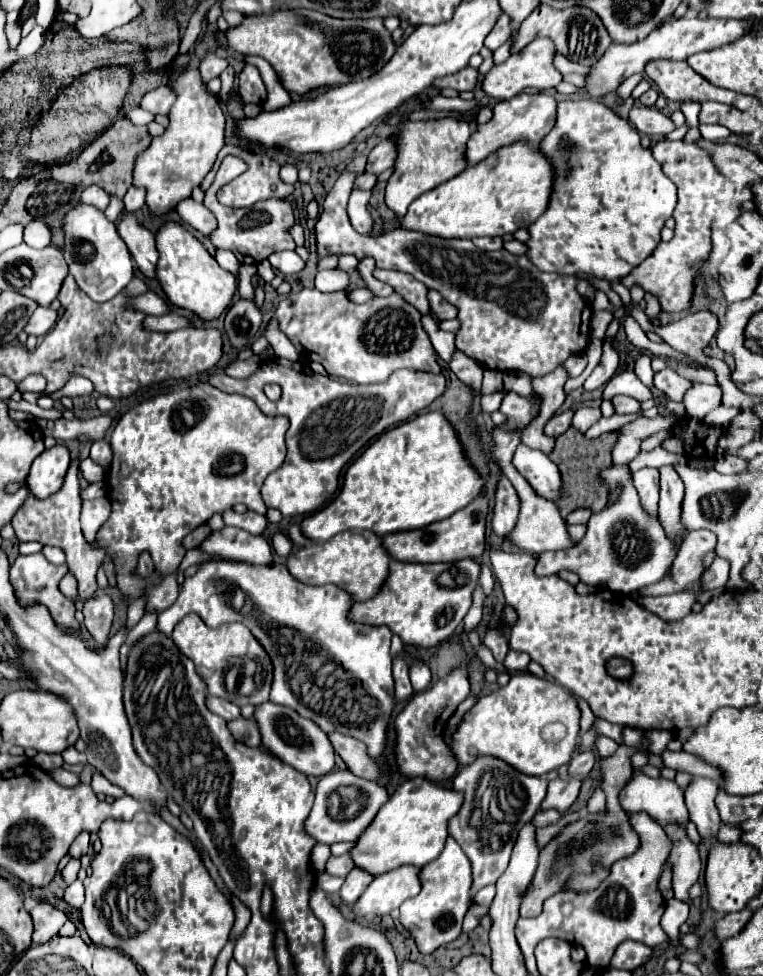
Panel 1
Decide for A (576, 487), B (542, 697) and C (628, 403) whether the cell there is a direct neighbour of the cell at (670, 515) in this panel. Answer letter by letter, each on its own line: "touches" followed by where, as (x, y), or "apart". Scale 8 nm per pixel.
A: apart
B: apart
C: apart

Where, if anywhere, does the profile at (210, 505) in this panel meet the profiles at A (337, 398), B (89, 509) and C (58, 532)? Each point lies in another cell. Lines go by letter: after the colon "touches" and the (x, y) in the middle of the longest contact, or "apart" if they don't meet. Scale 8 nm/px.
A: touches (264, 413)
B: touches (107, 519)
C: touches (101, 546)

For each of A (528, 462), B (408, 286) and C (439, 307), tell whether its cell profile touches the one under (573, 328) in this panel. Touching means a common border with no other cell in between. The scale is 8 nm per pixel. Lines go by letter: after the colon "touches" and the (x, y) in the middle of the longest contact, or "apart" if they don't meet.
A: apart
B: touches (406, 273)
C: touches (446, 299)

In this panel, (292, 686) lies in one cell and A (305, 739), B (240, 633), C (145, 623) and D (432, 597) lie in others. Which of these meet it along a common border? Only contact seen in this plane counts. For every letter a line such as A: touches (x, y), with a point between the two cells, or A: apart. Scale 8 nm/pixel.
A: touches (300, 714)
B: touches (246, 627)
C: touches (156, 622)
D: touches (366, 624)

